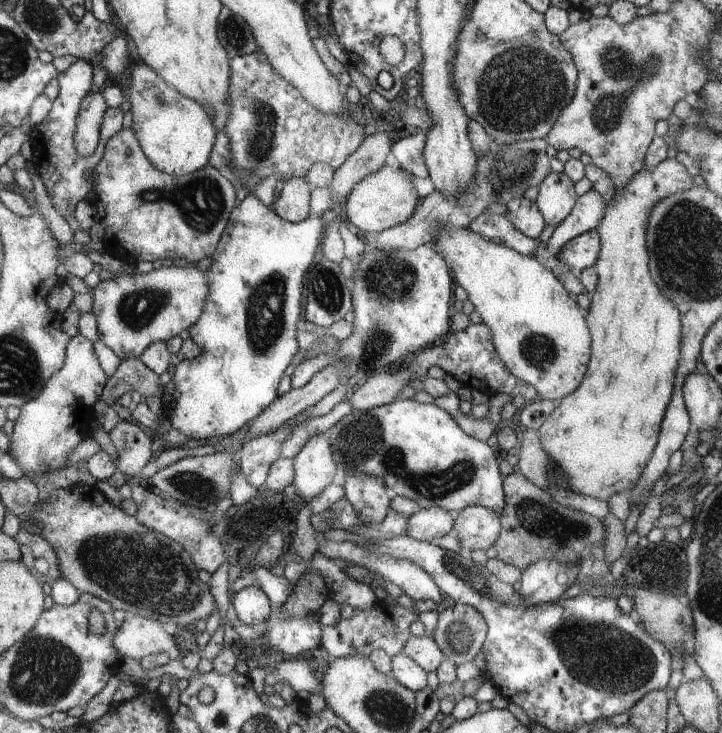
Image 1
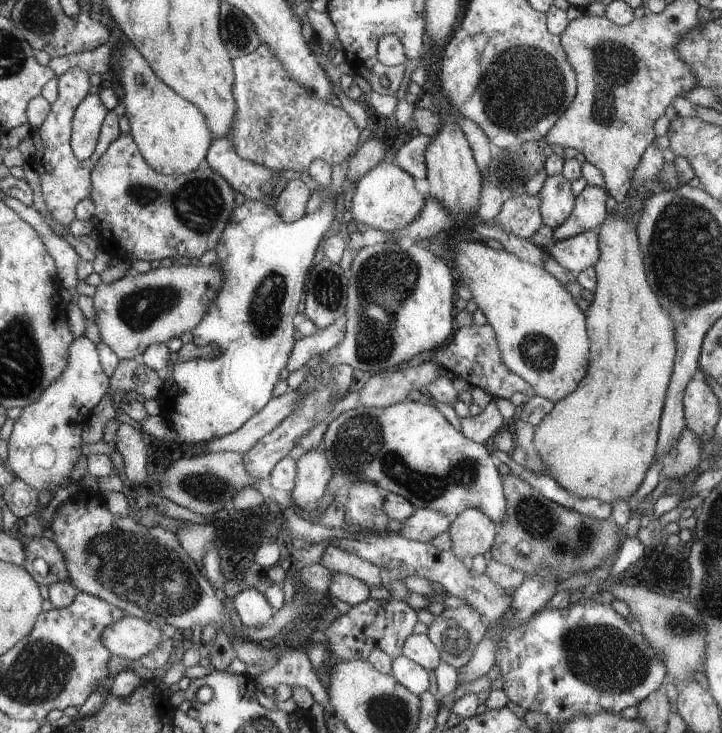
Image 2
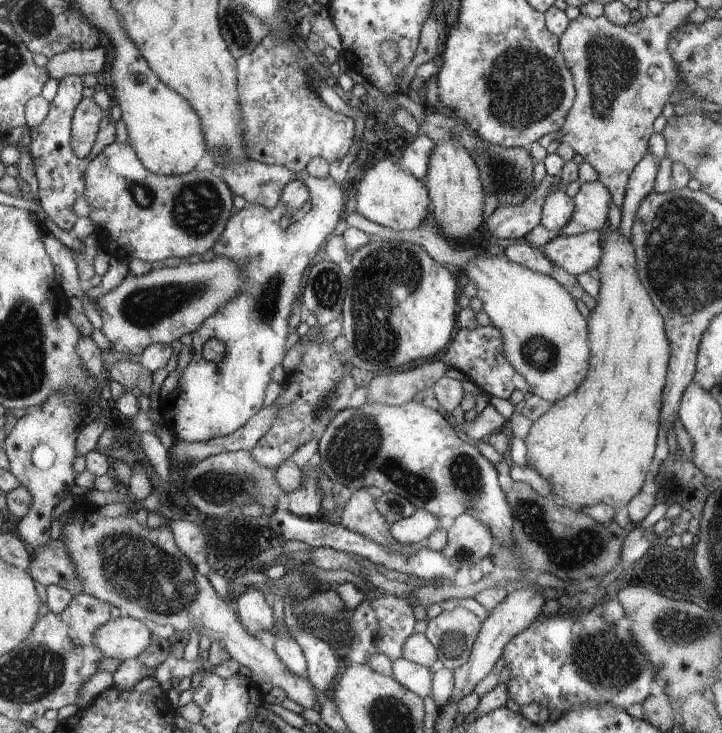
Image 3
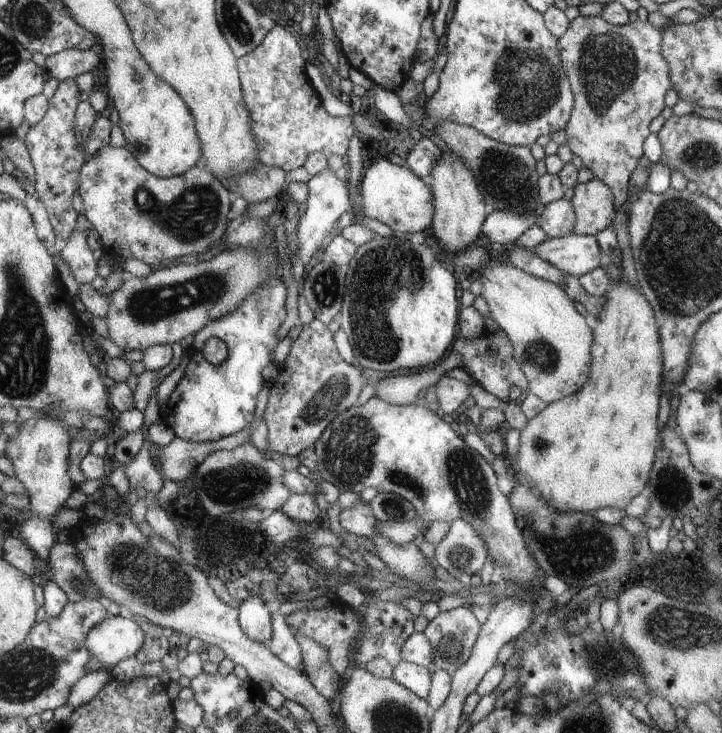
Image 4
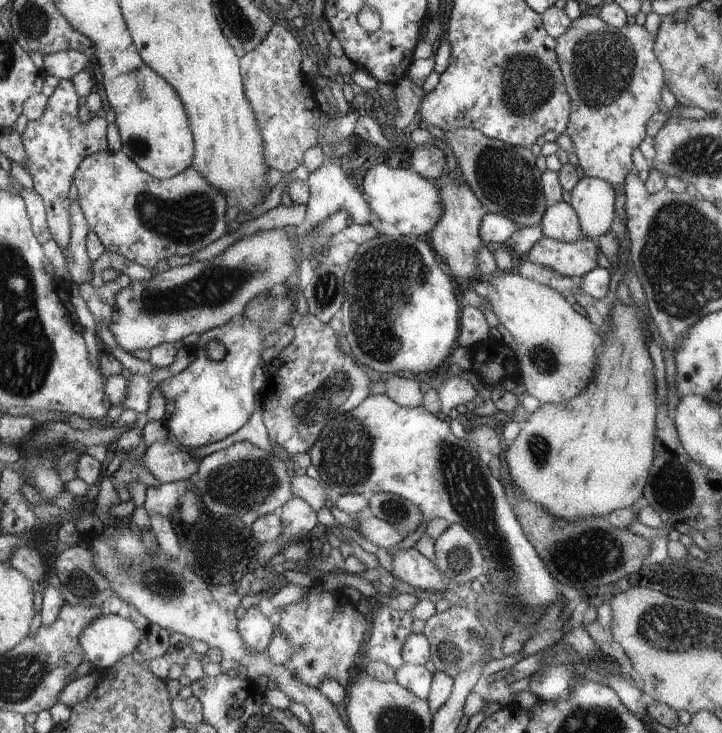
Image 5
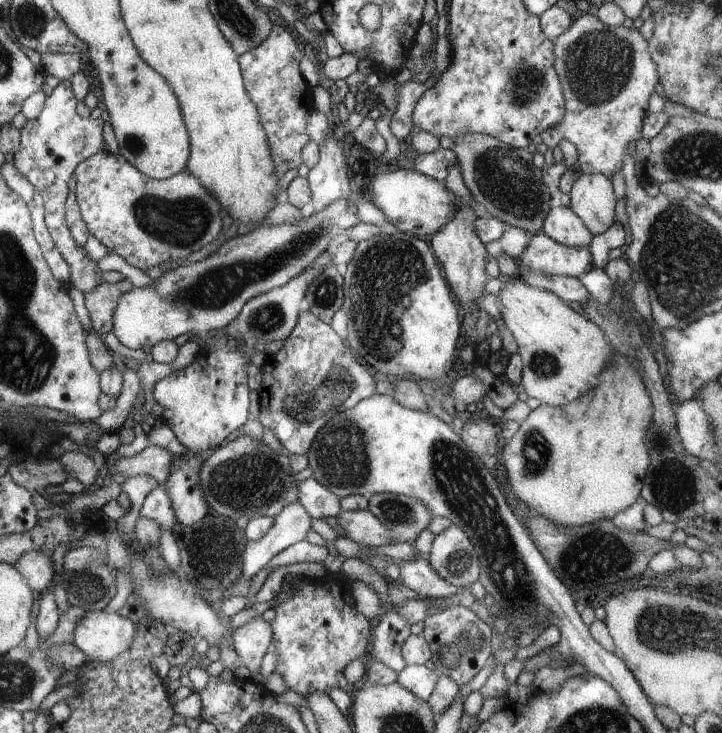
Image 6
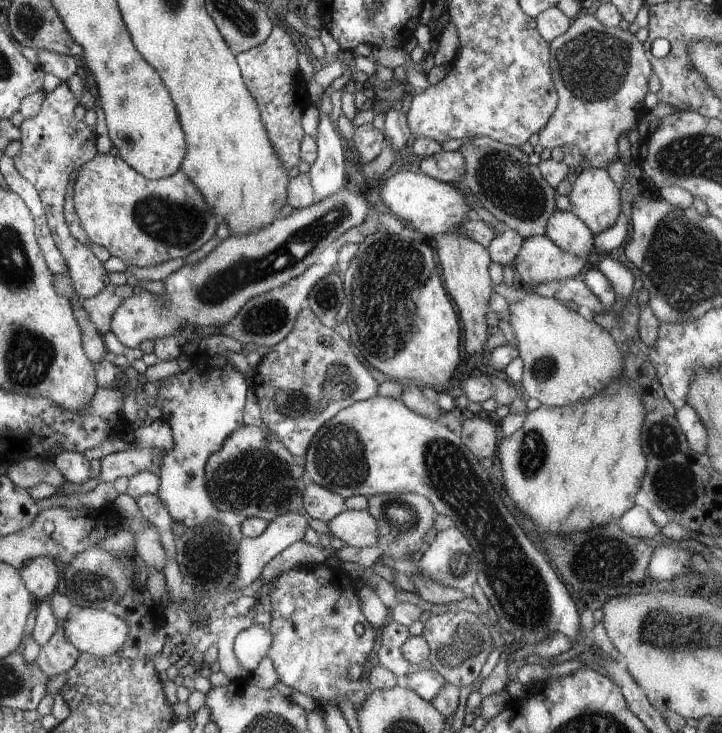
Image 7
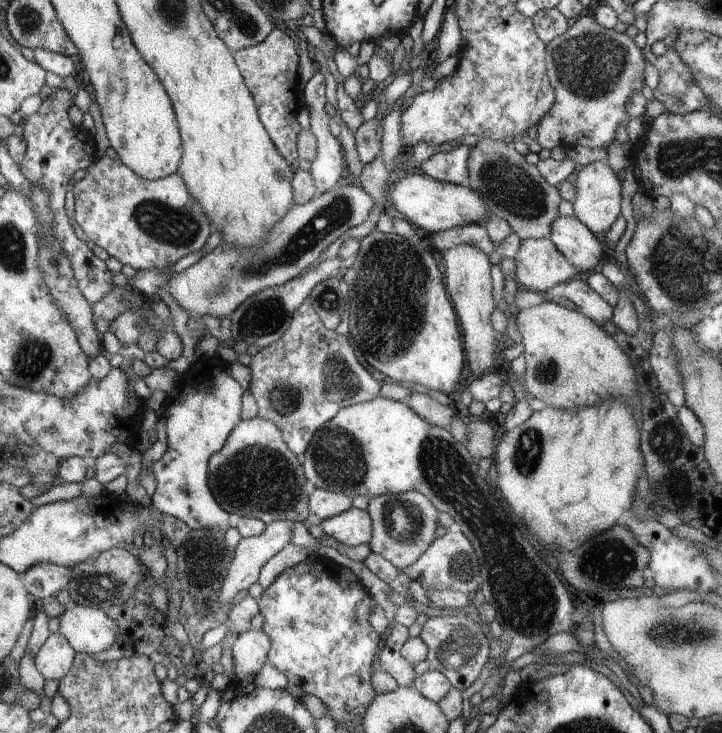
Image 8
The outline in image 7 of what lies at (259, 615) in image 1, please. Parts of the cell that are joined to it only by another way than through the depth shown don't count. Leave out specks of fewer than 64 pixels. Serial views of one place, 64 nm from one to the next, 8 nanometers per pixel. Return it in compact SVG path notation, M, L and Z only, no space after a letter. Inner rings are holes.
M255 623L238 633L234 639L234 654L240 666L248 674L252 675L258 668L260 661L268 656L272 641L270 631Z

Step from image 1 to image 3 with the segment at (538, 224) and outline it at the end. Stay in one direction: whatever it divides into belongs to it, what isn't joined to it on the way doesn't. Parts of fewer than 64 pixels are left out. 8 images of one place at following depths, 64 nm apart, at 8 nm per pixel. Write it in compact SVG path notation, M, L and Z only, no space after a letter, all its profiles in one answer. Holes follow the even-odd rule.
M546 175L538 182L535 186L535 189L532 191L532 194L522 202L522 204L516 204L516 206L499 206L486 220L485 230L488 231L488 234L493 236L493 241L496 239L503 240L506 238L512 240L520 240L524 238L528 232L534 230L542 218L542 210L544 199L548 196L550 188L558 182L558 177L554 178L550 175Z

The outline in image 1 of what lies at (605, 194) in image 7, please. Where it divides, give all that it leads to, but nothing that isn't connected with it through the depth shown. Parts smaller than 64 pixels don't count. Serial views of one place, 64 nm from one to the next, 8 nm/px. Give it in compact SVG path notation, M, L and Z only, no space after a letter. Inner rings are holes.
M594 188L579 196L570 216L556 226L546 243L548 252L558 256L560 250L563 250L573 238L596 229L604 214L606 214L605 202Z

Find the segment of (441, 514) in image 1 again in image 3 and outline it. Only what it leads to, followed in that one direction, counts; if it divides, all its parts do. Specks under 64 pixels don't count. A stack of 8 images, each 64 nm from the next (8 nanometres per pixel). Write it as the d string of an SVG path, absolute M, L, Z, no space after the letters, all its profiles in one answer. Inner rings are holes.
M416 509L410 518L390 523L392 538L399 544L415 545L426 540L434 530L442 526L442 520L430 512Z

